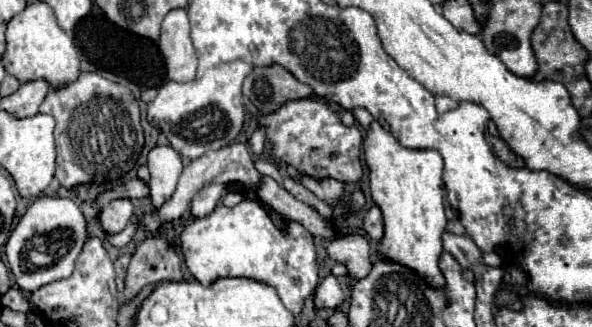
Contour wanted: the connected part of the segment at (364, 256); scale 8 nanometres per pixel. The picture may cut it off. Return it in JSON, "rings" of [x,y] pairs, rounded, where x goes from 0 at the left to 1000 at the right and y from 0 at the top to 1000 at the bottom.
{"rings":[[[584,719],[584,725],[568,725],[554,737],[554,780],[574,804],[581,804],[591,829],[595,847],[615,853],[628,829],[628,798],[625,798],[625,755],[618,725],[608,719]]]}

